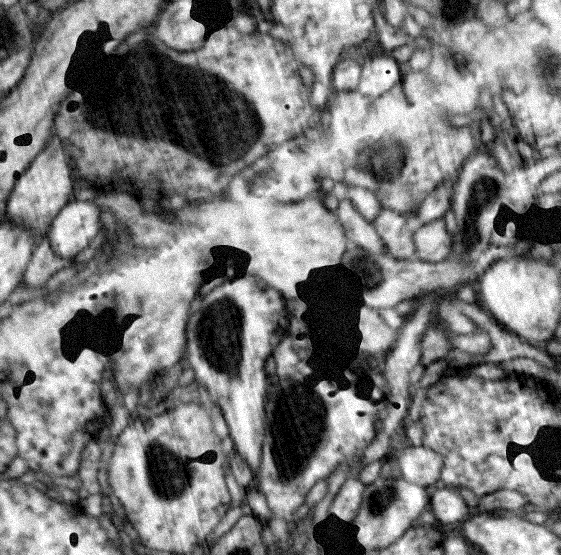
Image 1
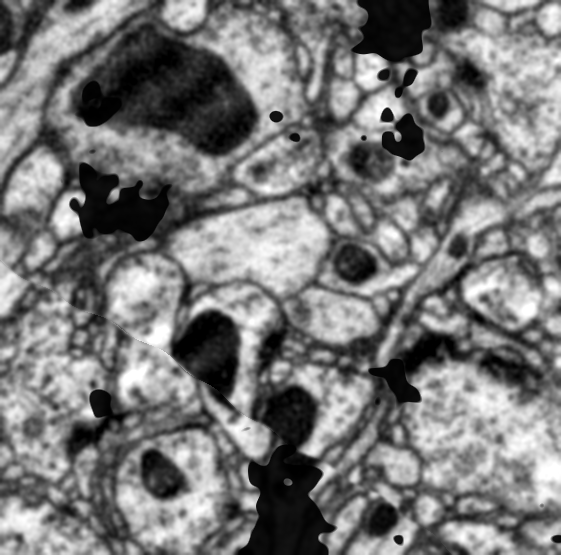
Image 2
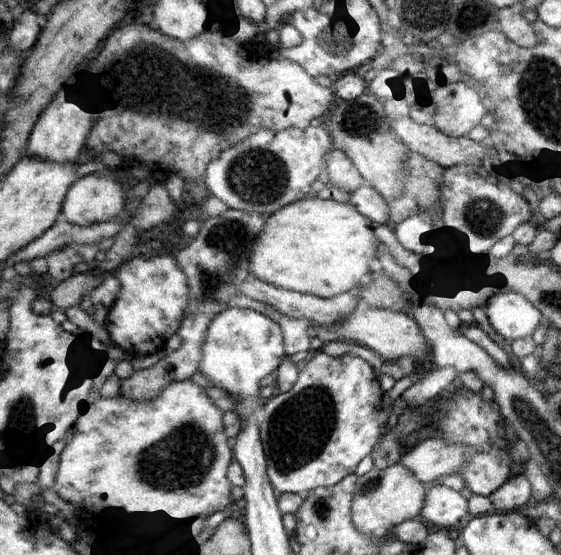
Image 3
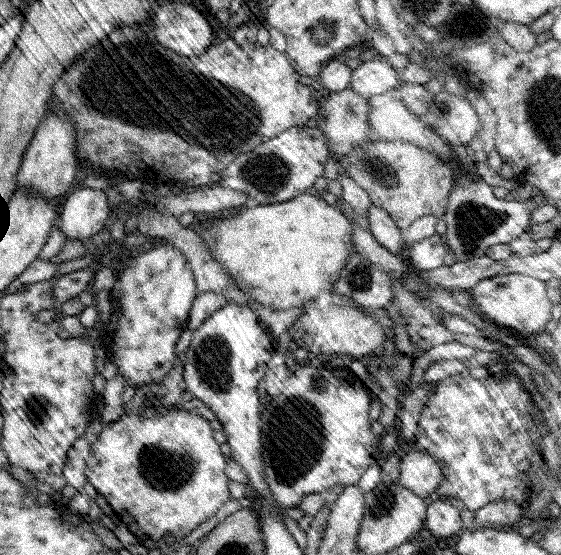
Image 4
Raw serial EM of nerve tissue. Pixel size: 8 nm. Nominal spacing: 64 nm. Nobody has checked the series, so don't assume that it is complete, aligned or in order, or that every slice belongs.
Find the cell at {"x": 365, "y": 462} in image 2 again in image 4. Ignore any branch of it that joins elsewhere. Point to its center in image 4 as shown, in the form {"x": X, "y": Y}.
{"x": 420, "y": 473}

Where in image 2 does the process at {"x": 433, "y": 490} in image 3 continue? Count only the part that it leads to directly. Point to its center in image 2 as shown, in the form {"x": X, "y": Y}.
{"x": 427, "y": 511}

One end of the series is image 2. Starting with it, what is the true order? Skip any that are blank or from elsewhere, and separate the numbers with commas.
2, 1, 4, 3

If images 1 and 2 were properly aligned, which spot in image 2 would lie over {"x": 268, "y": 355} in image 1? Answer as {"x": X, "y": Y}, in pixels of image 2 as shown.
{"x": 257, "y": 365}

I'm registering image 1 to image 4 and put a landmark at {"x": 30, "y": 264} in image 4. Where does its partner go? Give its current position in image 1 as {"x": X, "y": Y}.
{"x": 17, "y": 282}

